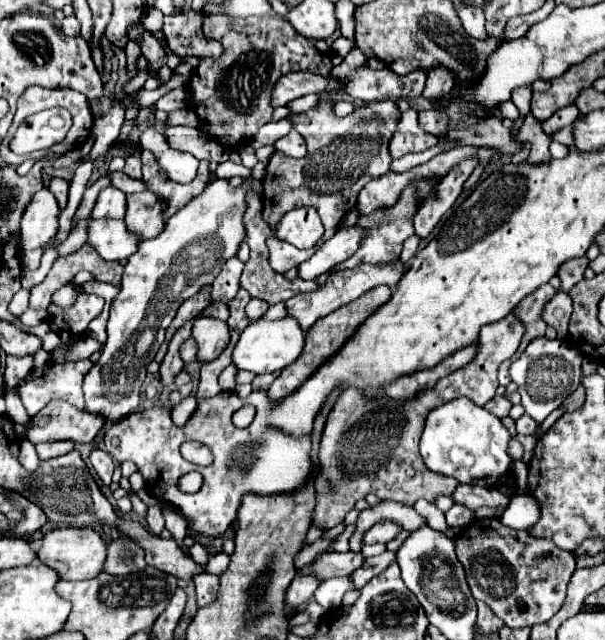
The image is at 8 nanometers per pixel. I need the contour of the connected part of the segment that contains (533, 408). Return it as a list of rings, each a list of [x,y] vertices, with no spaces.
[[[536,338],[528,344],[524,354],[512,362],[510,376],[518,384],[518,392],[522,396],[522,406],[526,414],[530,414],[534,420],[542,422],[552,410],[556,410],[568,394],[572,394],[580,384],[580,370],[582,358],[580,352],[570,346],[564,340],[548,340],[548,338]]]

